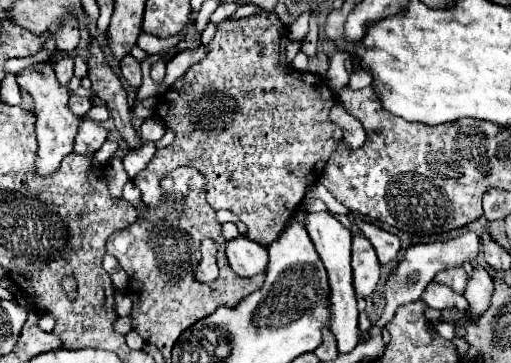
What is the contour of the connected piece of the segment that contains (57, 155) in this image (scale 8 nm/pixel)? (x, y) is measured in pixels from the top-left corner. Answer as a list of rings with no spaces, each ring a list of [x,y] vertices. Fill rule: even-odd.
[[[35,63],[17,73],[17,83],[21,89],[25,89],[35,103],[35,125],[37,125],[37,141],[39,141],[39,151],[37,151],[37,161],[35,161],[35,173],[41,177],[47,177],[55,173],[61,167],[61,161],[65,155],[73,151],[73,139],[79,129],[81,117],[75,117],[67,109],[67,99],[69,99],[69,89],[63,87],[53,71],[53,63]]]

